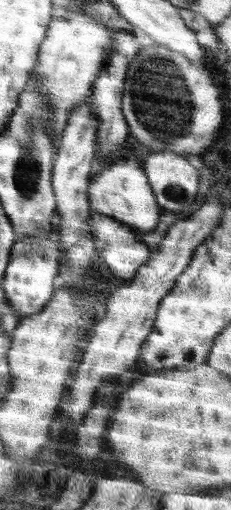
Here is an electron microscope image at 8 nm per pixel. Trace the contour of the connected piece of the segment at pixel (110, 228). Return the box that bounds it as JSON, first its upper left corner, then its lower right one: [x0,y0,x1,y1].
[91,214,151,281]

